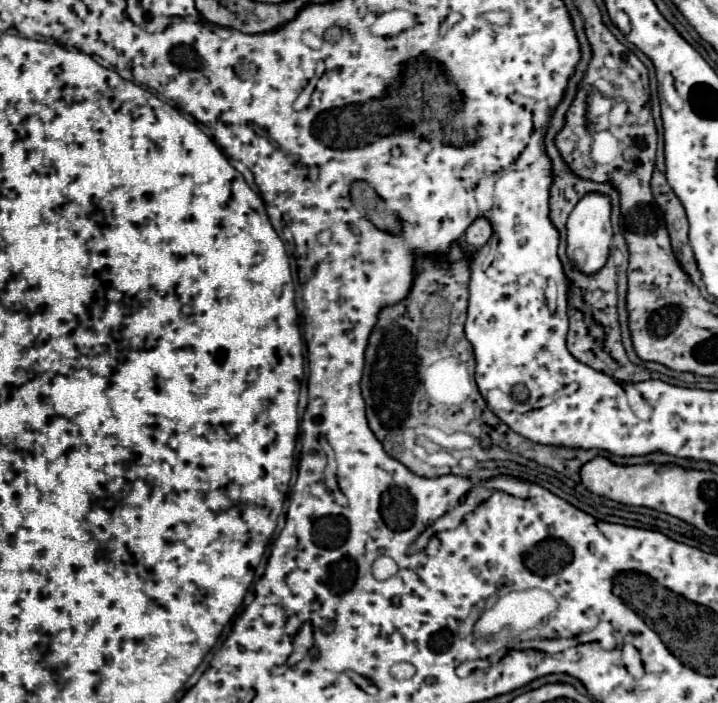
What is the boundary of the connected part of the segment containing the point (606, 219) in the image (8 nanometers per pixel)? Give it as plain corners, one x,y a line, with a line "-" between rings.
588,192
584,198
574,206
570,218
568,218
568,258
574,262
574,266
584,274
594,274
604,266
612,242
612,224
610,224
610,196
600,192

